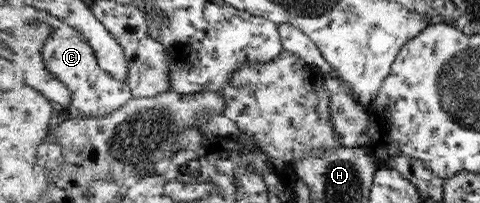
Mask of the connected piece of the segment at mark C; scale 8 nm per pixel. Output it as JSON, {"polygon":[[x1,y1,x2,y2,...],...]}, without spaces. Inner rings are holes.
{"polygon":[[68,22,57,23,48,45,45,53,46,65,74,92,73,106,86,116,111,114,134,99,135,92,131,90,131,84,127,80,117,79,112,72,103,70,91,43]]}

